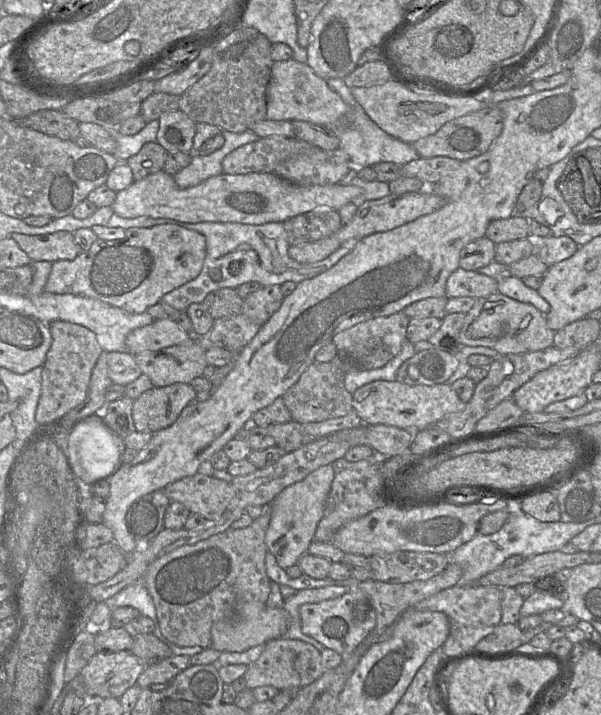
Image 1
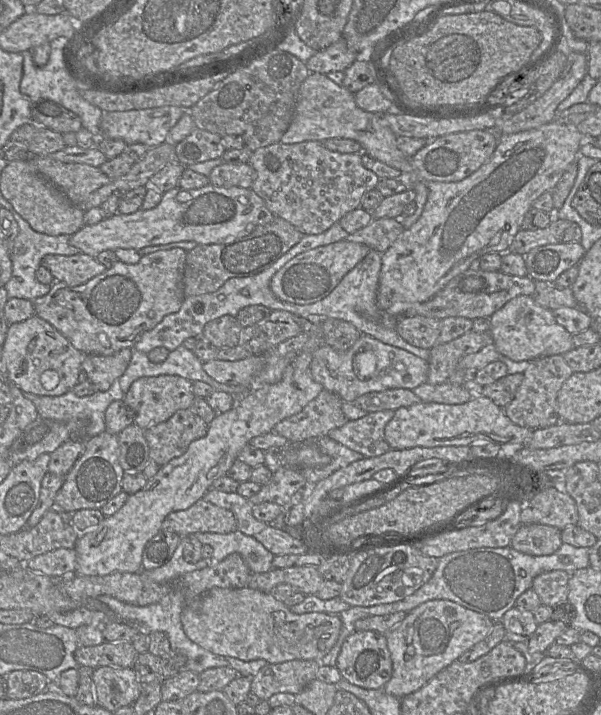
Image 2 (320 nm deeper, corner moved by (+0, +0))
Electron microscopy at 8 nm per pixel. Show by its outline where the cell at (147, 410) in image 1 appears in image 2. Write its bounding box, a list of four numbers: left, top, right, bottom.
[144,408,209,467]

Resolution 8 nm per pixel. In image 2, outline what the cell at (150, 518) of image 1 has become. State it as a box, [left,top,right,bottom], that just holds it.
[142,530,180,571]

